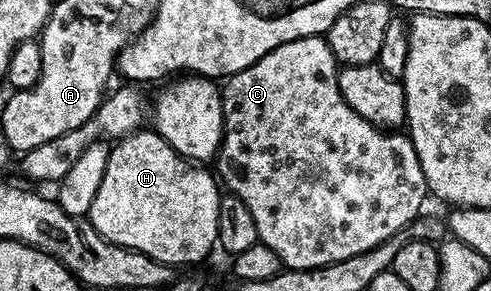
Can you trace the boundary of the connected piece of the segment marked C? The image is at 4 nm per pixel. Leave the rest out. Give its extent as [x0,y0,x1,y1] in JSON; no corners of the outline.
[216,36,428,269]

